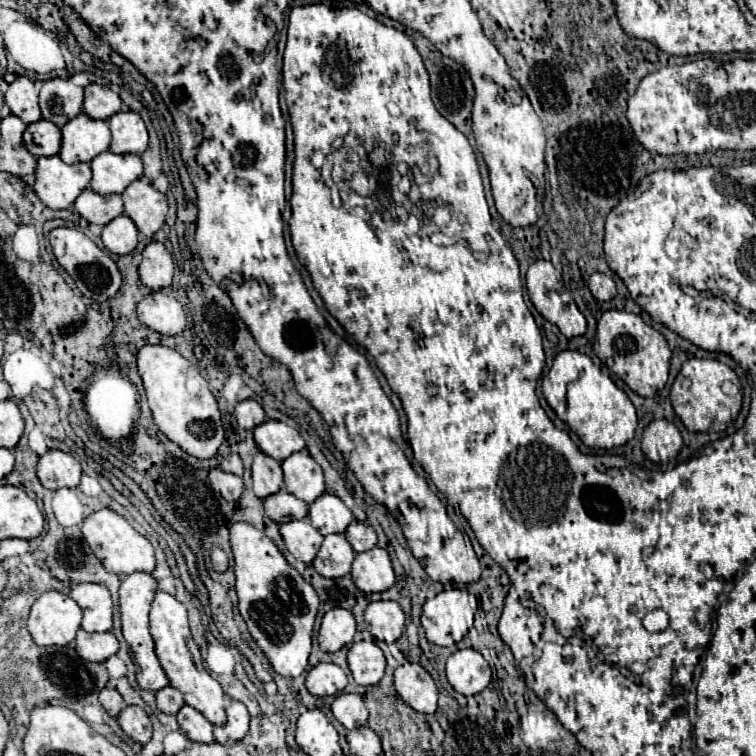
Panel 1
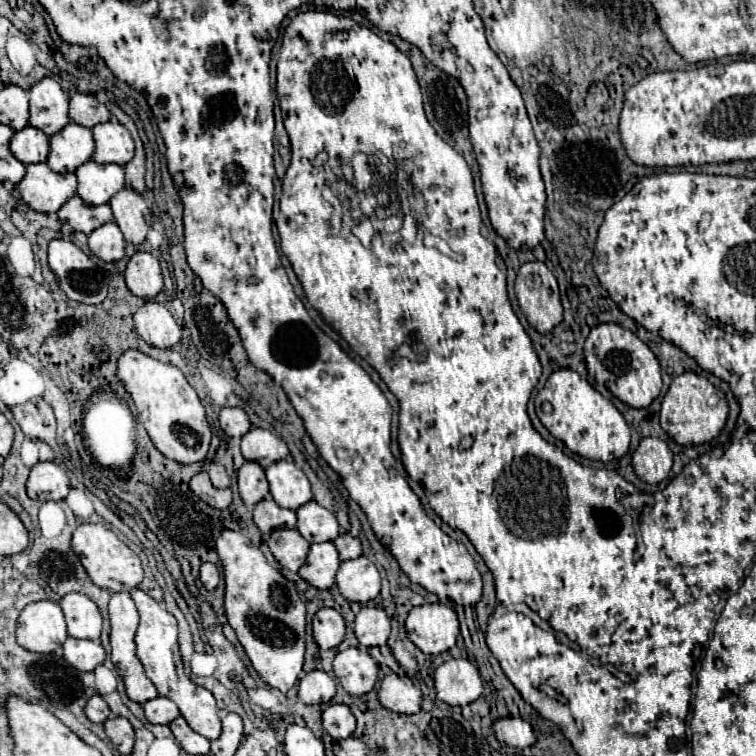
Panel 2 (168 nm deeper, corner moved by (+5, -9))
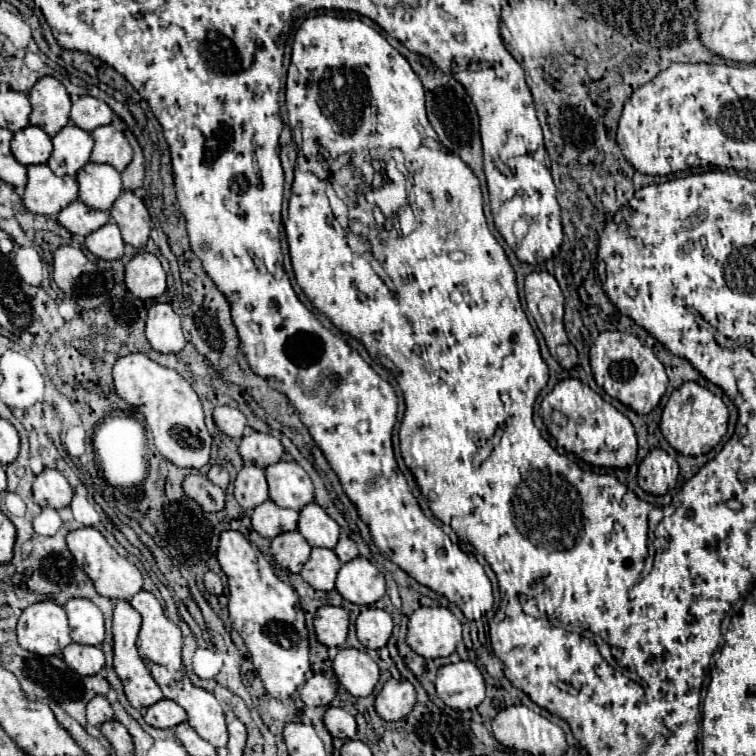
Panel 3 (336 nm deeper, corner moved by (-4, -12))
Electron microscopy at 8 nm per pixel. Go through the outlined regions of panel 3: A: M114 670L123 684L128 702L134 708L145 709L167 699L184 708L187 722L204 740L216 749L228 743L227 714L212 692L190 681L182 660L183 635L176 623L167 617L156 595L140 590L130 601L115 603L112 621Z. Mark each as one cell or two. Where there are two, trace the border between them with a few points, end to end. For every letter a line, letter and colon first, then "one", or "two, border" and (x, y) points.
A: two, border (129, 601), (141, 617), (141, 625), (136, 640), (137, 652), (164, 698)

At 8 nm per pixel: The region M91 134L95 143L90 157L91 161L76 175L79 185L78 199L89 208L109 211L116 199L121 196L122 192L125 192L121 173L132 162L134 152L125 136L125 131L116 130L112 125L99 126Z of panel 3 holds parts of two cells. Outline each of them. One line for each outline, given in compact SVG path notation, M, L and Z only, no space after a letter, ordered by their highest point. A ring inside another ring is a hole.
M105 125L95 128L91 134L95 144L90 160L95 163L110 164L122 173L134 156L125 131L121 132L112 125Z
M88 162L77 173L80 199L89 208L109 211L122 192L123 187L121 172L110 164Z

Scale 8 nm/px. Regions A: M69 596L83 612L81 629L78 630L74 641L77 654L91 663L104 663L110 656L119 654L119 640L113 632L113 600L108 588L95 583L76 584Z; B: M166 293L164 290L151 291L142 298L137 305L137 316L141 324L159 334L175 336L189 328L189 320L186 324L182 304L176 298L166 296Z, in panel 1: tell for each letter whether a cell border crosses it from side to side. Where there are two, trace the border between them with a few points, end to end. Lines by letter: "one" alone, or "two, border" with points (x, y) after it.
A: two, border (81, 629), (90, 632), (112, 631)
B: one

